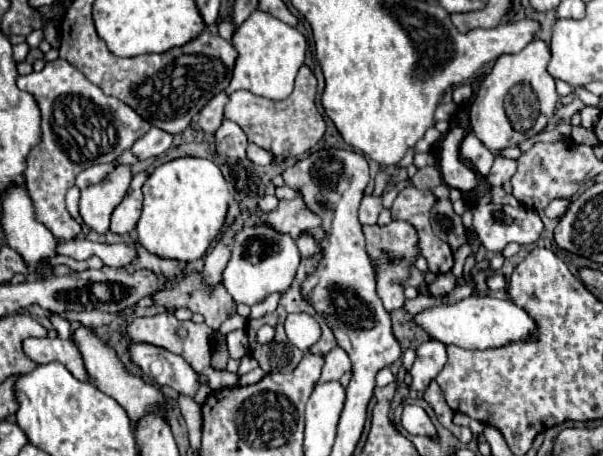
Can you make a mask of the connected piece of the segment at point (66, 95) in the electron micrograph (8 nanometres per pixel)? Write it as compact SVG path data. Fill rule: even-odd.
M55 59L47 63L41 73L33 71L29 75L19 77L17 87L35 95L41 109L41 129L43 129L43 141L29 153L29 159L27 159L27 169L25 169L27 193L33 201L37 221L43 223L55 235L55 239L71 241L81 233L81 225L69 215L65 207L65 193L69 187L73 187L77 173L97 163L115 161L123 151L131 149L131 145L139 137L143 137L151 129L151 125L121 99L105 95L97 85L93 85L81 71L77 71L65 59Z

